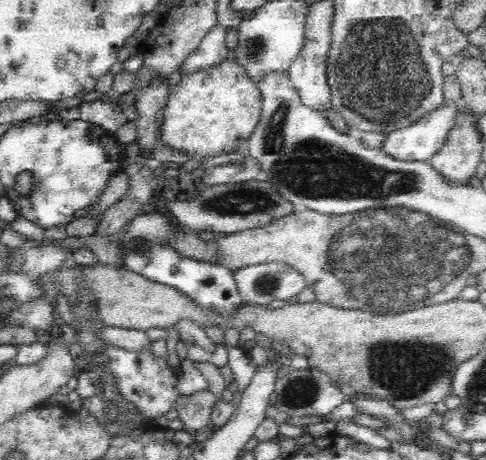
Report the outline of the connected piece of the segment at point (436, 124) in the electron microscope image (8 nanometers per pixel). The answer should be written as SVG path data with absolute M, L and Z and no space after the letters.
M457 105L443 106L404 129L389 132L383 138L380 153L400 162L430 162L442 148L457 110Z

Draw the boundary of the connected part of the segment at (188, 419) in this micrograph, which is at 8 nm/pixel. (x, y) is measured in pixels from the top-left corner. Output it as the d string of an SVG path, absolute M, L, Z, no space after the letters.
M209 390L181 395L175 405L179 420L189 433L198 437L206 434L206 426L212 424L210 416L218 400Z

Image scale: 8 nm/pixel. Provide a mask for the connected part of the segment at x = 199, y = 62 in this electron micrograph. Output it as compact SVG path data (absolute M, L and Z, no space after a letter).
M214 25L202 38L200 44L182 61L179 66L180 76L212 68L222 60L231 60L231 51L226 47L226 32L228 26Z

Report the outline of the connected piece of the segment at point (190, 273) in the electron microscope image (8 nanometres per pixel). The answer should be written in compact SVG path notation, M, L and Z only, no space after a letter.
M151 206L138 214L134 220L123 228L124 236L120 238L124 249L124 266L135 273L145 276L148 280L164 284L180 291L186 298L204 312L230 318L246 303L238 291L234 273L213 262L183 258L169 246L163 246L163 238L174 233L176 228L161 212Z

